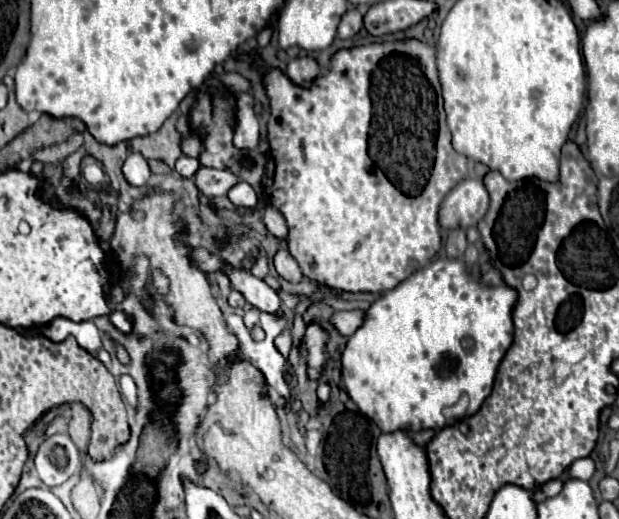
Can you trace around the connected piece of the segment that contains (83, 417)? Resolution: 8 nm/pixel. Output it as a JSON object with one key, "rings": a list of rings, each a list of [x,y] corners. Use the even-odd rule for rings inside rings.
{"rings":[[[70,405],[70,437],[74,439],[80,453],[86,453],[86,445],[90,439],[90,413],[84,405]]]}

